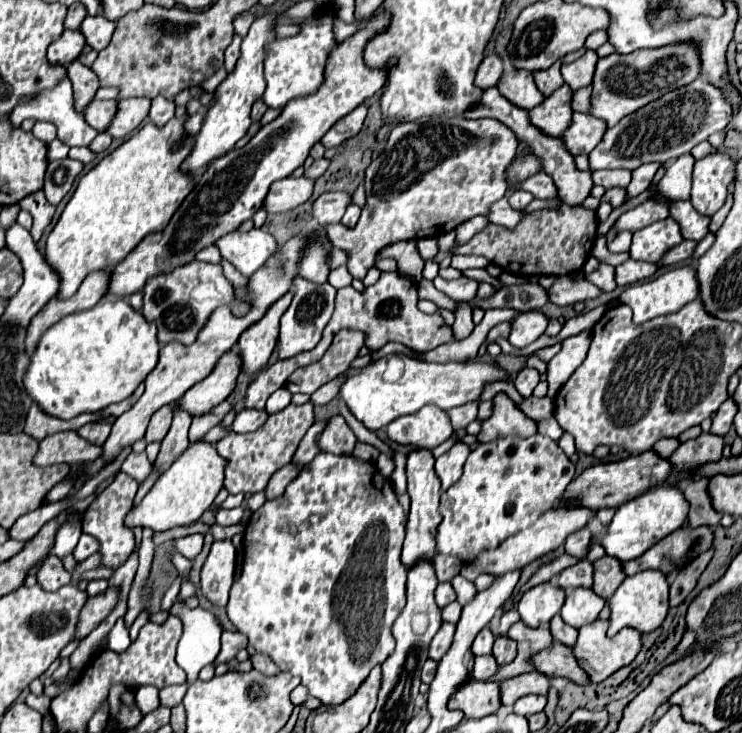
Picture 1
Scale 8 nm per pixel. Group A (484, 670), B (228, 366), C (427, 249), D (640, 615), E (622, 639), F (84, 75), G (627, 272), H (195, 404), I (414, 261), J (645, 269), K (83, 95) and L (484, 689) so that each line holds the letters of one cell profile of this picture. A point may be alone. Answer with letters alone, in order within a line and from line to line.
A
B H
C
D
E
F K
G J
I
L

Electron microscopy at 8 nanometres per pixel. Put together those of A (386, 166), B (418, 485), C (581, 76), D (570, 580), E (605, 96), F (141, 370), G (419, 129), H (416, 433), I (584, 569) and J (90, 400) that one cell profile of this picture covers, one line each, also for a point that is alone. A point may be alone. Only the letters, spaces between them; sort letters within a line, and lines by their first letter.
A G
B
C
D I
E
F J
H

